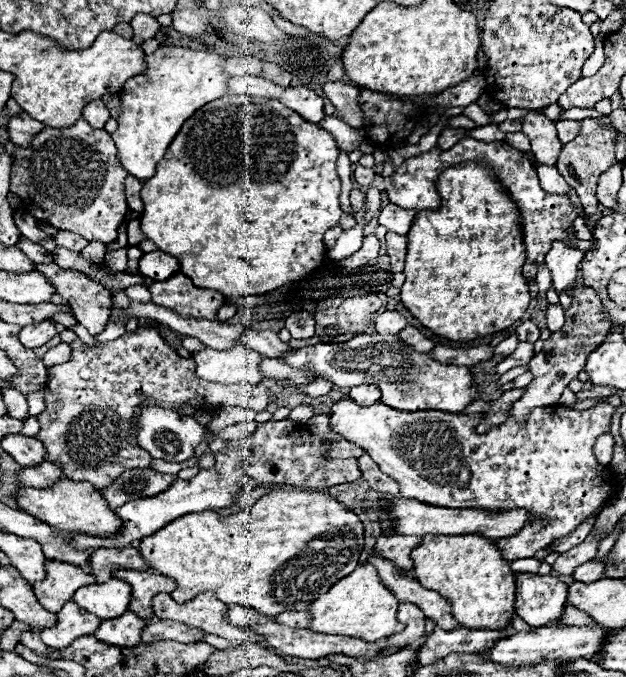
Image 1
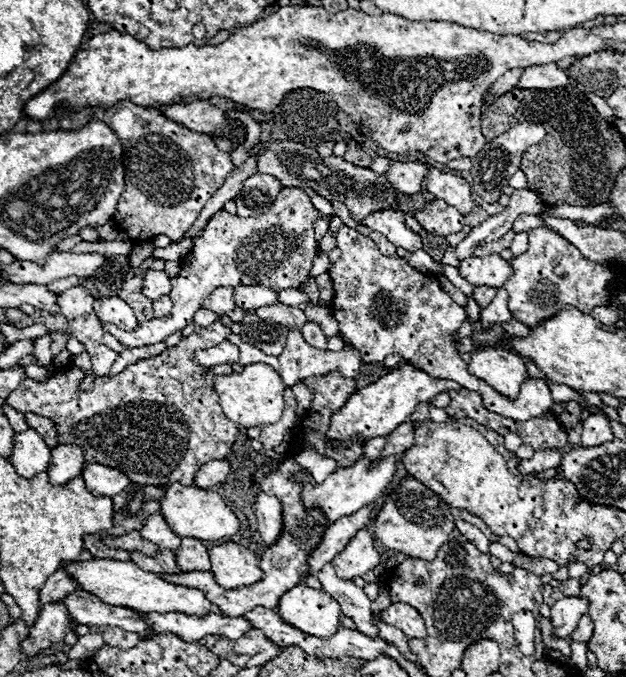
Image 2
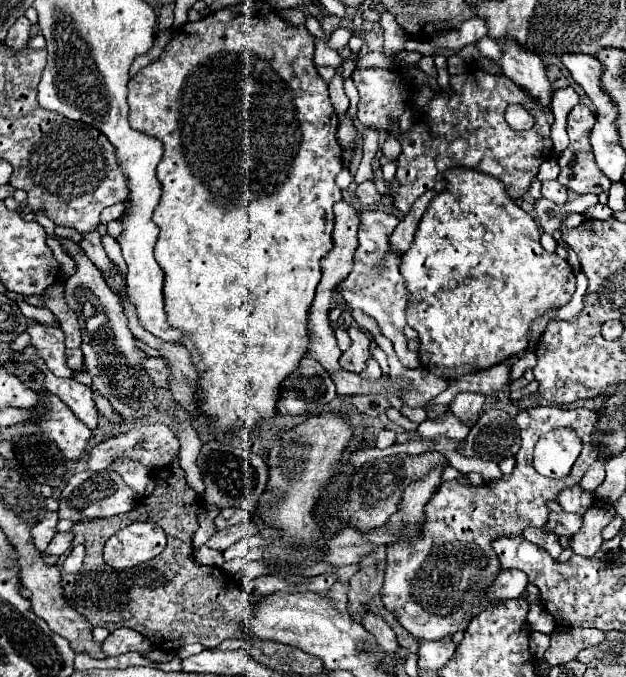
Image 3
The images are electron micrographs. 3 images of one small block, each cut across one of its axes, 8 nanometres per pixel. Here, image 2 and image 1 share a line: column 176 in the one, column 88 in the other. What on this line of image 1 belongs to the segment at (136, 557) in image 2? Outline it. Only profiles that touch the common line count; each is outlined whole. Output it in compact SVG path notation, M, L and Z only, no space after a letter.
M124 546L124 548L98 548L96 552L92 552L90 566L86 570L96 574L98 582L106 582L106 580L112 578L112 572L124 570L124 568L148 572L150 564L132 546Z

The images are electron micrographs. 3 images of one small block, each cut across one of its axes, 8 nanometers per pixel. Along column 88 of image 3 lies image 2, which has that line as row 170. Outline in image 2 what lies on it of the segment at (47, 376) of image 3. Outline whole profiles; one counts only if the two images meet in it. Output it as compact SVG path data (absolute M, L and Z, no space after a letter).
M392 160L392 168L386 174L388 174L388 178L392 178L392 186L398 186L404 194L426 192L422 188L422 182L424 182L428 170L422 164Z

